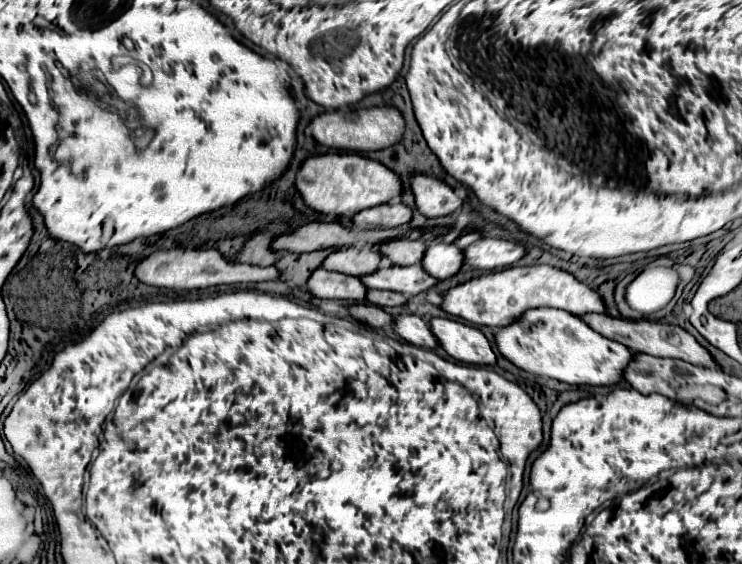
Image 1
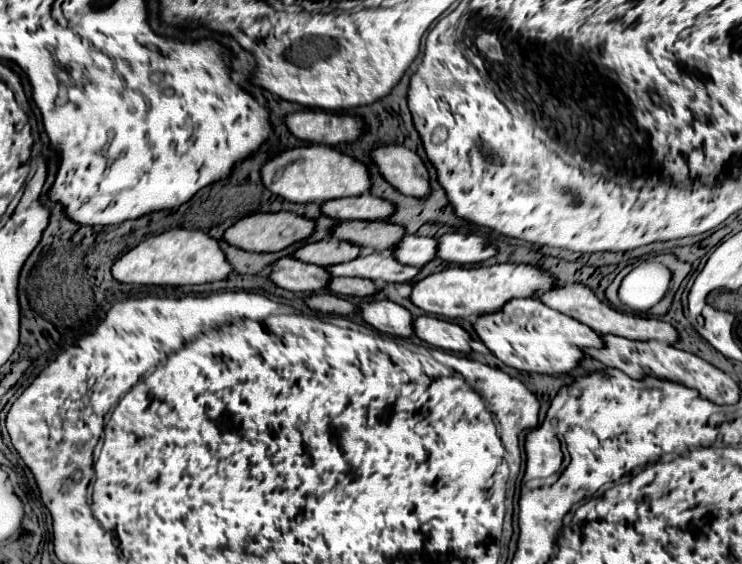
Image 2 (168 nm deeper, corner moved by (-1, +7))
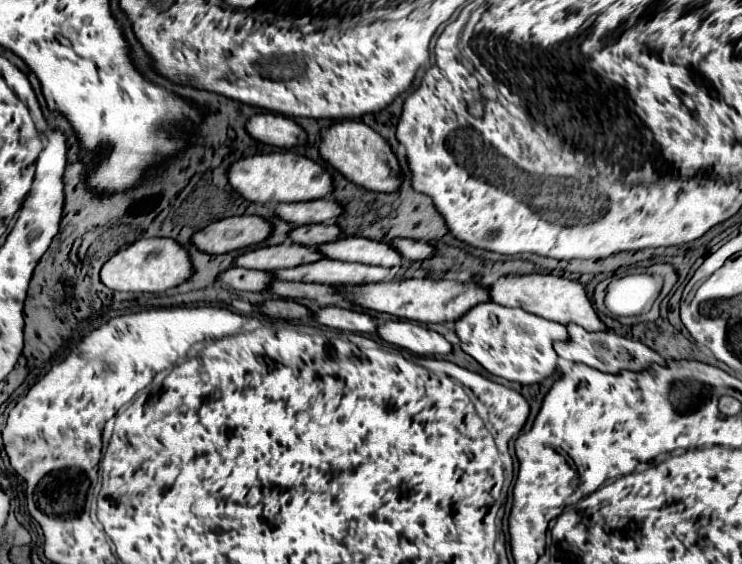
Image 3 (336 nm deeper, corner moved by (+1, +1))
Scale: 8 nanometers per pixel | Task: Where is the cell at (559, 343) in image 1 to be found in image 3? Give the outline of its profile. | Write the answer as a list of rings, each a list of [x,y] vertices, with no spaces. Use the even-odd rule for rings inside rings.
[[[493,302],[477,304],[463,314],[463,318],[455,322],[455,334],[461,340],[461,350],[475,358],[489,374],[519,384],[535,384],[551,376],[557,366],[553,340],[567,338],[565,326],[557,322],[519,308],[503,308]]]

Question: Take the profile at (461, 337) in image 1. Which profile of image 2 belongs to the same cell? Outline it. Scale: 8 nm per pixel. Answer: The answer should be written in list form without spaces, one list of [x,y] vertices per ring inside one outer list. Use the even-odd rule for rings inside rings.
[[[425,314],[425,316],[415,318],[415,332],[423,342],[427,342],[435,348],[443,348],[443,350],[451,350],[451,352],[463,352],[463,354],[471,352],[469,332],[455,322]]]

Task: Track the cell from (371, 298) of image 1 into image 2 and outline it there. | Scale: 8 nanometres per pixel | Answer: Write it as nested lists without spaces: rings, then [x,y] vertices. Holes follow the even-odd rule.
[[[335,278],[329,284],[329,290],[341,296],[367,298],[367,296],[375,296],[381,288],[377,288],[373,280],[365,280],[365,278]]]

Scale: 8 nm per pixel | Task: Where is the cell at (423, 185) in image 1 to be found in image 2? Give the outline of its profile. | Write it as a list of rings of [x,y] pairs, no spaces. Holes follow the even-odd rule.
[[[379,146],[371,152],[373,162],[379,166],[383,178],[391,182],[401,194],[425,200],[431,196],[429,170],[423,160],[405,146]]]

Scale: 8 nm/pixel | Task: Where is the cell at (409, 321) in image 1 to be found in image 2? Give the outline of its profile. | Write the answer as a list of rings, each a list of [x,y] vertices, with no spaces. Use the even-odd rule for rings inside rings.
[[[373,300],[369,304],[361,304],[361,318],[377,328],[383,334],[399,336],[399,338],[413,338],[413,316],[407,308],[389,302],[389,300]]]

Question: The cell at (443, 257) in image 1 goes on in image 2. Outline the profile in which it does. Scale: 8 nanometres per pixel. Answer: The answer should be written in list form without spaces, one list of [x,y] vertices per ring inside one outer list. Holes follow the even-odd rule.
[[[405,236],[403,244],[395,248],[395,258],[403,260],[403,264],[411,264],[417,268],[423,268],[437,256],[439,242],[437,238],[427,238],[427,236]]]

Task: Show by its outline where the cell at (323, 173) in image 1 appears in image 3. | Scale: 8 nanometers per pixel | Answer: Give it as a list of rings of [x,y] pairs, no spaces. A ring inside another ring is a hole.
[[[273,152],[255,154],[235,160],[227,170],[229,186],[245,200],[259,204],[279,204],[279,202],[299,202],[329,196],[333,180],[329,172],[317,162],[299,156],[295,152]]]

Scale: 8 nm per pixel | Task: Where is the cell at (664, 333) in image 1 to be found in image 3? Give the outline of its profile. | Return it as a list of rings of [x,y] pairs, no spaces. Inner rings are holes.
[[[529,274],[529,276],[501,276],[497,282],[489,284],[489,300],[501,306],[517,306],[525,312],[531,312],[535,316],[559,322],[559,324],[579,324],[589,332],[605,330],[605,324],[597,318],[597,312],[593,310],[585,288],[569,278],[553,276],[553,274]]]

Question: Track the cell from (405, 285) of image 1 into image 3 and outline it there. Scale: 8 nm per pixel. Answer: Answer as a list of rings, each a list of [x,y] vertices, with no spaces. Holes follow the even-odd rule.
[[[321,258],[319,262],[309,262],[285,270],[273,270],[271,276],[277,280],[297,280],[297,282],[317,282],[317,284],[365,284],[381,282],[389,274],[383,266],[369,266],[361,262],[343,262]]]

